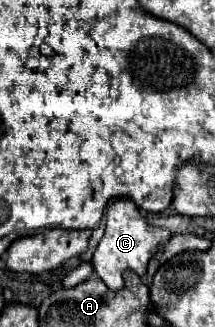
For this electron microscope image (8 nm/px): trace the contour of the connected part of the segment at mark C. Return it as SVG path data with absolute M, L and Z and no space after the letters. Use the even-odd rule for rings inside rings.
M131 199L109 201L105 235L101 237L101 241L93 253L93 259L91 259L93 269L107 287L117 291L123 287L123 271L133 269L137 275L145 275L149 259L155 255L155 251L159 247L163 247L167 243L169 237L171 237L171 233L167 229L149 225Z

